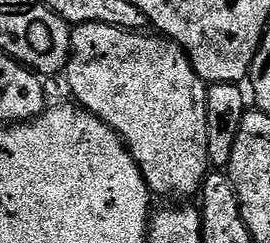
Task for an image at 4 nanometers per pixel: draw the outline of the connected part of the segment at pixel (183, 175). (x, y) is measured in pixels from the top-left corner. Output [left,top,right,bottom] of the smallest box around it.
[65,25,212,193]

